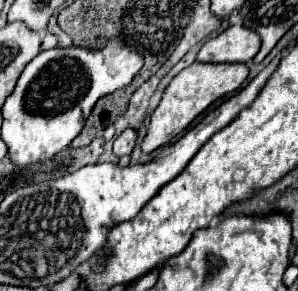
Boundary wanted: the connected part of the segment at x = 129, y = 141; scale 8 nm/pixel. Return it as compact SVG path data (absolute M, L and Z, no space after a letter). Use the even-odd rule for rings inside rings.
M128 128L114 140L114 154L116 156L130 156L136 142L136 130Z

